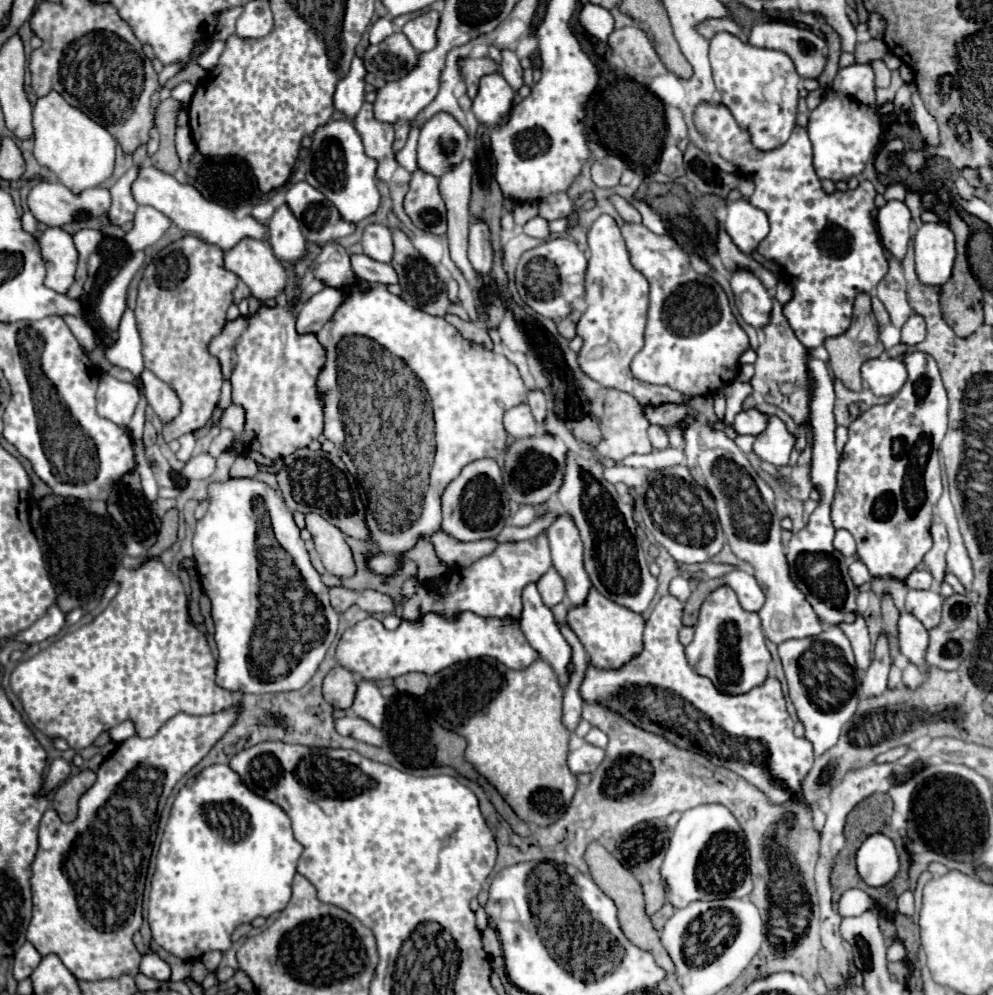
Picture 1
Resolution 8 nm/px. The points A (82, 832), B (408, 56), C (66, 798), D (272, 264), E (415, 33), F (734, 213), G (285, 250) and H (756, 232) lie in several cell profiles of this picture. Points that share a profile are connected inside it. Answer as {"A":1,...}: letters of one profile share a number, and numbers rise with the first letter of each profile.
{"A":1,"B":2,"C":3,"D":4,"E":5,"F":6,"G":7,"H":6}

